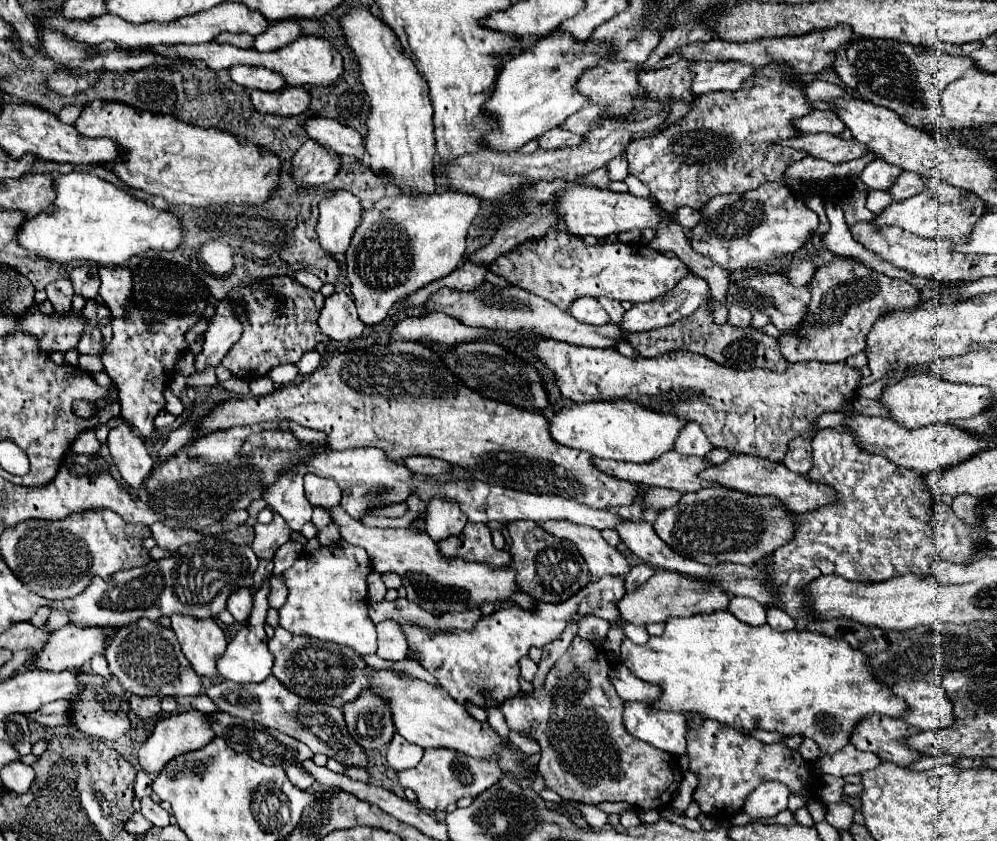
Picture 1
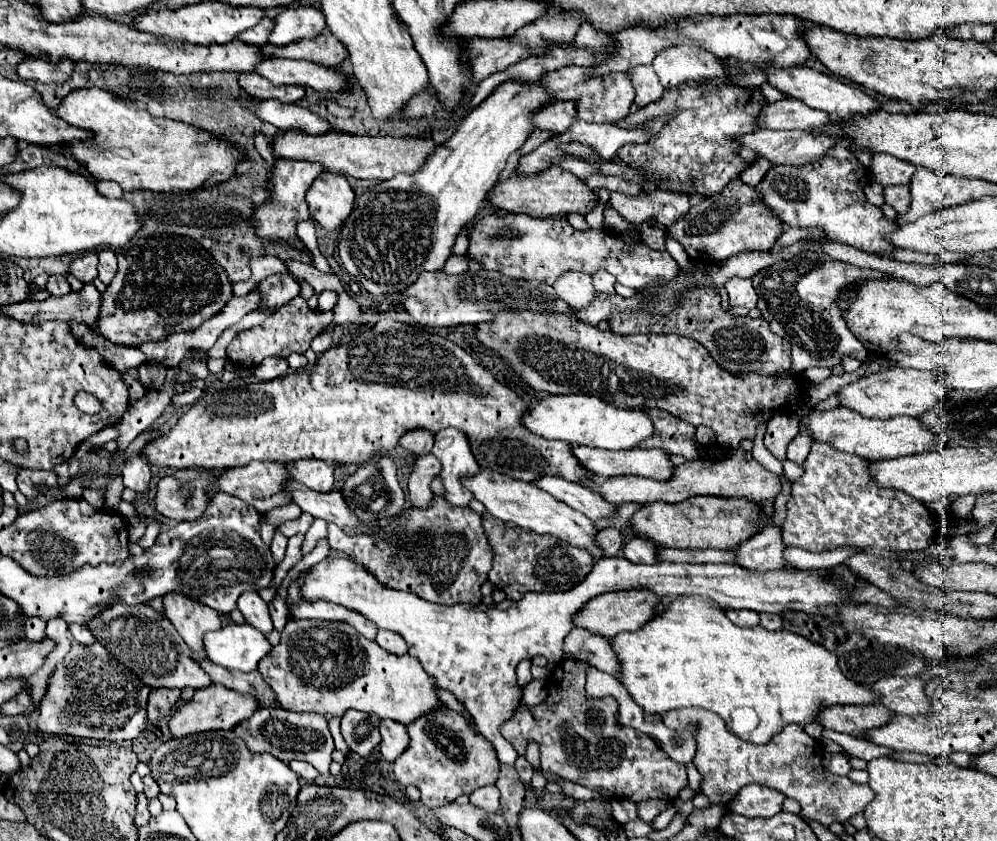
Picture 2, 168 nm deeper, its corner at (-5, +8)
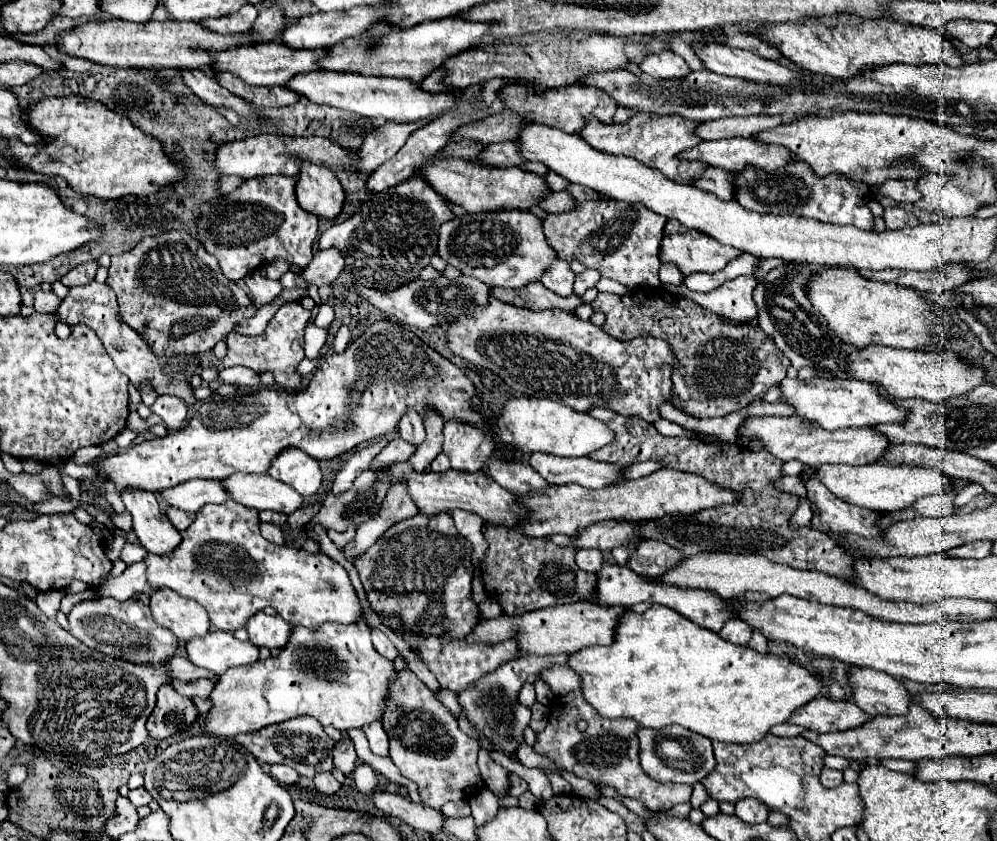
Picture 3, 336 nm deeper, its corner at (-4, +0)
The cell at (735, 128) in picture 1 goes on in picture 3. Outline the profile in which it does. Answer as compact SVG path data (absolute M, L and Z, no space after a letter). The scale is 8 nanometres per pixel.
M636 112L622 124L602 124L596 118L588 118L584 128L580 130L580 136L596 150L602 150L606 154L622 154L622 156L634 158L654 170L660 170L666 178L670 178L674 182L690 184L692 180L702 176L702 170L706 168L706 164L680 160L678 154L682 150L688 150L688 148L696 146L698 142L702 142L692 132L696 126L698 126L696 122L684 120L680 116L656 116L656 114L650 116L650 114Z

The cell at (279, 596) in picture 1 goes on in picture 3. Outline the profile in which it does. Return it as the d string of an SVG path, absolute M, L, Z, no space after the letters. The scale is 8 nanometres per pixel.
M198 478L172 486L170 490L162 490L160 496L168 506L176 506L186 512L196 512L204 504L220 504L228 500L220 480L198 480Z

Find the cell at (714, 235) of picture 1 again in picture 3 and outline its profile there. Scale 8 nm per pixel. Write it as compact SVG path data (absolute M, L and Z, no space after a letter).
M668 220L668 224L664 226L664 238L662 238L662 246L660 246L660 262L662 264L676 264L676 268L684 274L684 276L690 276L694 272L718 272L722 270L732 258L736 258L740 252L730 248L730 246L724 246L720 244L718 240L698 232L698 230L690 230L686 226L682 226L680 222L674 222L674 220Z

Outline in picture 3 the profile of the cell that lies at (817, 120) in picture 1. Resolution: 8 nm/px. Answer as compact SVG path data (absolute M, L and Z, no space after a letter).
M732 116L732 118L720 118L712 122L704 122L696 126L694 134L698 134L700 140L720 140L720 138L750 138L762 130L770 130L774 126L782 124L780 116Z

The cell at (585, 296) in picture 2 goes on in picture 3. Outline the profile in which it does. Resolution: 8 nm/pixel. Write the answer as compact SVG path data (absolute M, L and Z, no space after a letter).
M558 260L554 262L554 266L550 266L550 270L546 270L546 274L542 274L540 282L558 296L570 296L574 284L574 272L570 270L568 262Z

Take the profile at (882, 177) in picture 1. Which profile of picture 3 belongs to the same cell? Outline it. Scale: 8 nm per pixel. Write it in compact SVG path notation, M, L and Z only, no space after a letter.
M888 180L878 188L880 196L892 198L896 202L918 202L920 200L920 192L916 190L916 182L914 180Z

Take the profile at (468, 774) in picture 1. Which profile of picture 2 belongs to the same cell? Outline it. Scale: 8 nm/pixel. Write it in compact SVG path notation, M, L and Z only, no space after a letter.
M439 710L427 714L407 726L411 744L393 762L393 772L397 782L403 786L417 786L421 790L421 802L427 808L439 808L453 802L461 794L471 794L473 790L495 784L499 778L499 760L495 746L483 738L483 734L473 732L463 716L453 710Z

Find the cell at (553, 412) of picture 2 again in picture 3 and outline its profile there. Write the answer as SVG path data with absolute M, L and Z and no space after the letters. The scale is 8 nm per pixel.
M510 398L496 420L498 438L516 452L530 456L534 452L554 456L586 456L614 440L612 430L586 412L576 412L570 406L552 402L550 398Z

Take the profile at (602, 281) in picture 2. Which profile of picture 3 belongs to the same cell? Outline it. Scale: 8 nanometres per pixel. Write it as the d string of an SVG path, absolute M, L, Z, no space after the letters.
M584 270L582 274L576 274L576 280L574 280L574 294L576 294L576 296L582 296L588 288L594 288L598 280L600 280L598 270Z

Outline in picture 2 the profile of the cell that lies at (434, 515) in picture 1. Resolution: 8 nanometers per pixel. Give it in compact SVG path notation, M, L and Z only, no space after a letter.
M445 428L435 436L433 454L441 460L441 482L445 488L445 500L451 502L451 506L469 506L473 496L469 490L459 482L459 478L465 478L467 474L479 472L479 464L475 462L469 442L463 436L463 432L455 428Z

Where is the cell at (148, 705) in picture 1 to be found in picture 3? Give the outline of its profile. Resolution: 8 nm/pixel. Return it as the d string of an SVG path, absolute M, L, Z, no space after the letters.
M164 684L158 690L158 702L148 718L148 734L156 740L174 736L198 720L198 708L190 698L180 696L172 684Z

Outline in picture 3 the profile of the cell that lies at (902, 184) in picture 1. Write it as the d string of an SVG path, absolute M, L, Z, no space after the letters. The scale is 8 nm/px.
M886 208L882 218L884 218L888 230L900 230L900 228L906 228L906 226L918 226L920 224L914 214L908 214L902 208Z

